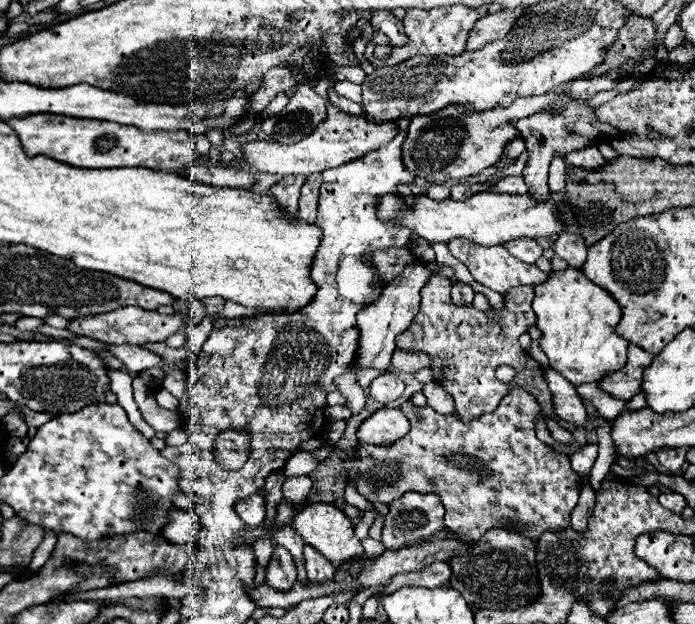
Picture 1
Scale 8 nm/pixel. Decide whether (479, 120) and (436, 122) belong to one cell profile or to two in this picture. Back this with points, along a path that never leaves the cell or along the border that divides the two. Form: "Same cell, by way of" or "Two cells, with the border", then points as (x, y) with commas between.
Same cell, by way of (457, 122)

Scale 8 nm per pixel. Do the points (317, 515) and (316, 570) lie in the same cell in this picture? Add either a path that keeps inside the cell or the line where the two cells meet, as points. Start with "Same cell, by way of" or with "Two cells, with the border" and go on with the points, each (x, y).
Two cells, with the border (306, 544), (317, 549), (319, 553), (322, 553), (336, 566)

